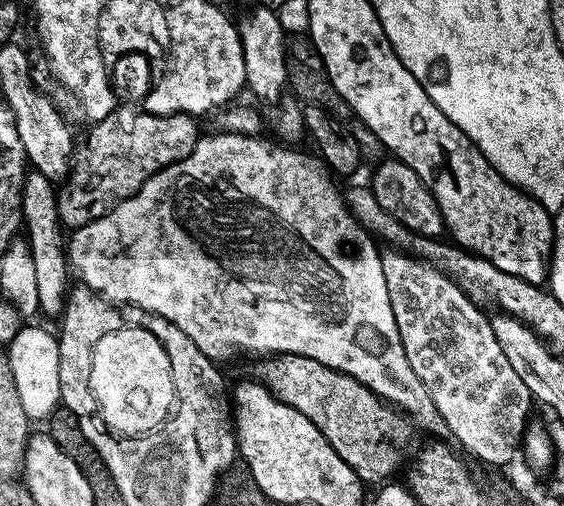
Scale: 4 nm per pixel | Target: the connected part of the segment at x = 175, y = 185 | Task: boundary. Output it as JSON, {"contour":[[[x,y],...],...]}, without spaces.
{"contour":[[[212,134],[206,139],[205,136],[198,138],[195,149],[187,157],[152,175],[131,197],[117,203],[103,217],[91,221],[86,227],[76,228],[67,239],[68,266],[72,274],[74,276],[77,274],[81,278],[78,280],[84,286],[91,288],[94,293],[111,304],[138,307],[171,321],[171,325],[183,329],[183,333],[187,333],[187,337],[191,337],[191,341],[195,341],[195,345],[199,345],[201,352],[211,360],[229,359],[240,351],[257,355],[253,357],[270,355],[311,357],[367,385],[367,389],[371,389],[379,398],[410,416],[420,430],[422,427],[423,430],[437,435],[433,437],[444,436],[447,430],[443,417],[435,407],[435,401],[431,401],[427,385],[423,385],[423,381],[415,377],[411,361],[407,361],[407,353],[403,349],[403,341],[395,325],[391,297],[387,297],[387,281],[383,281],[383,265],[378,244],[374,236],[370,235],[350,213],[344,194],[340,190],[337,192],[336,185],[332,183],[334,180],[330,172],[316,162],[313,164],[307,156],[300,155],[297,151],[288,151],[285,148],[288,146],[278,145],[276,142],[268,143],[257,135]]]}

